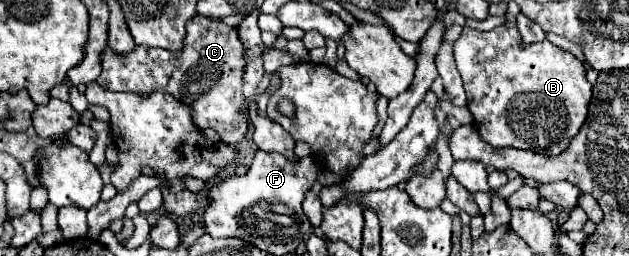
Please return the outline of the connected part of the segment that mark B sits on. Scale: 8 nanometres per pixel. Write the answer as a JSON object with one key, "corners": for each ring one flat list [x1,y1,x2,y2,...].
{"corners":[[502,24,490,32,464,26,454,46,454,58,476,130,490,146,512,146,558,156,582,128,592,84,586,80,584,64,572,52,562,50,550,40,524,48,518,28]]}

